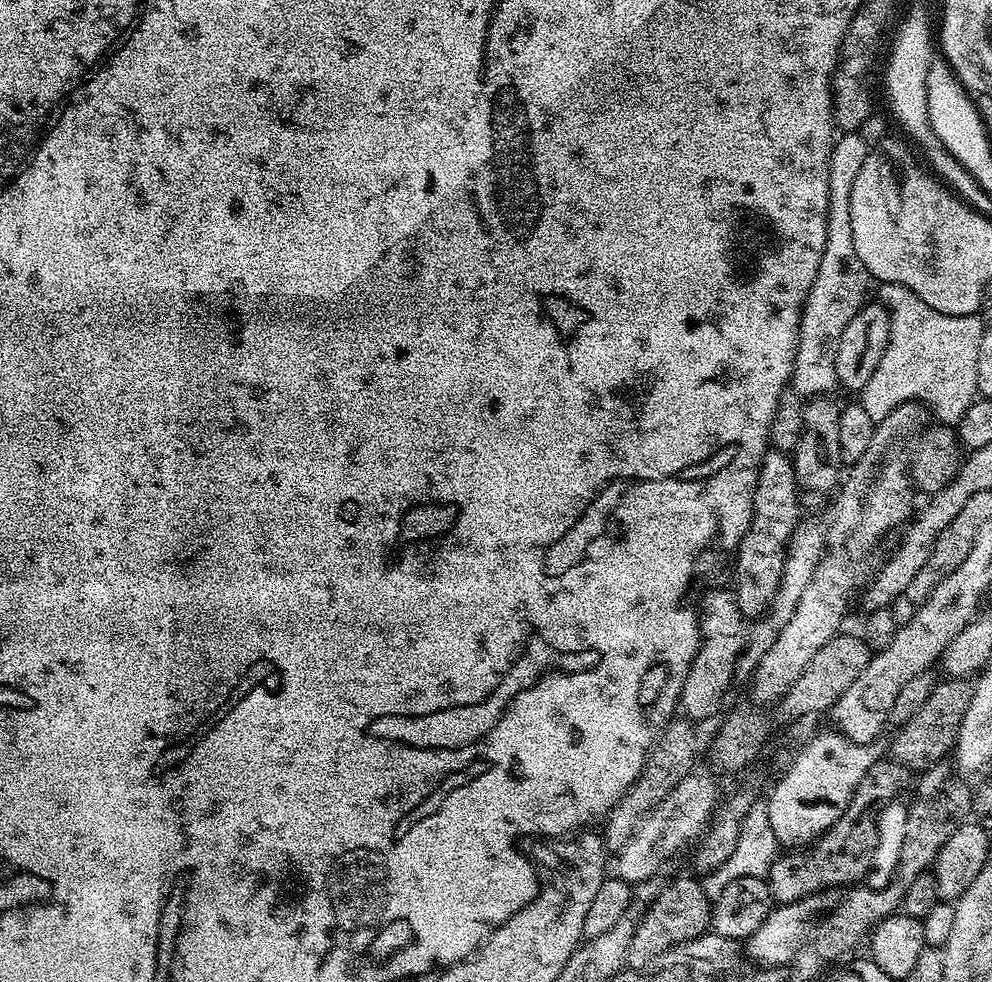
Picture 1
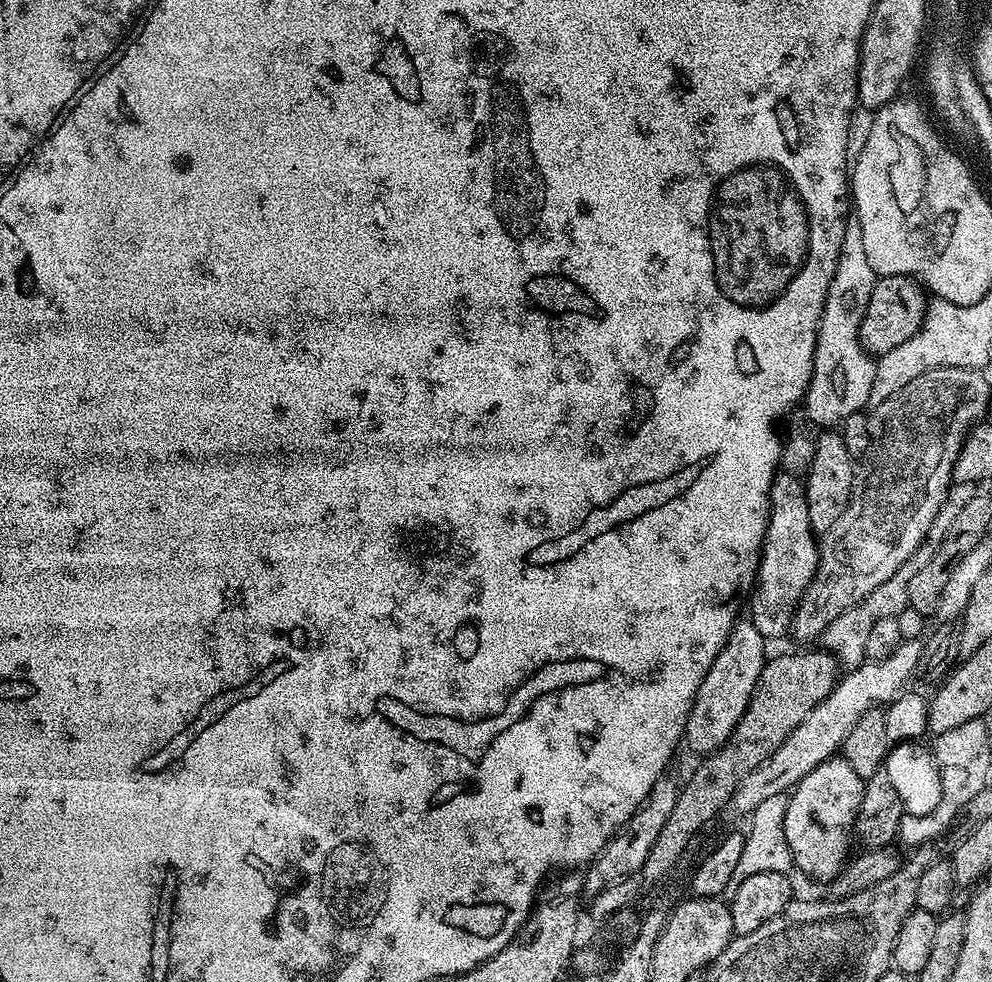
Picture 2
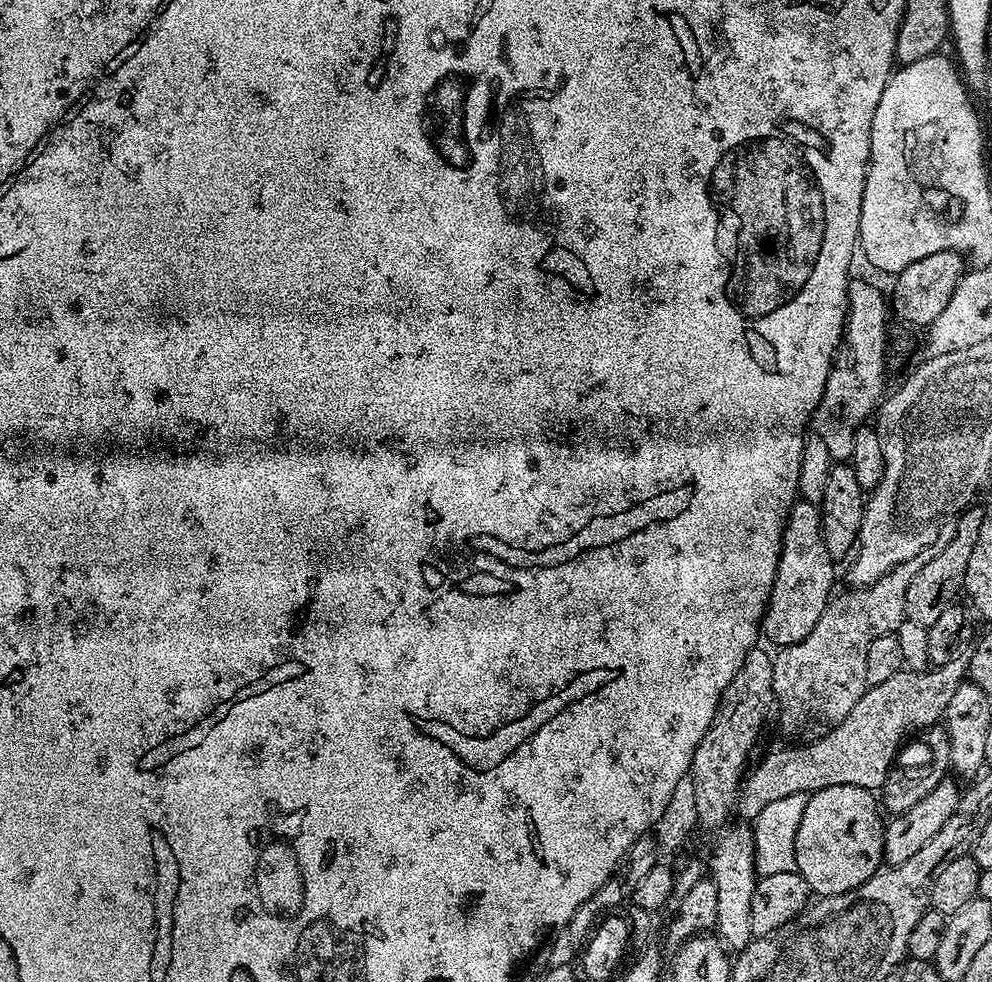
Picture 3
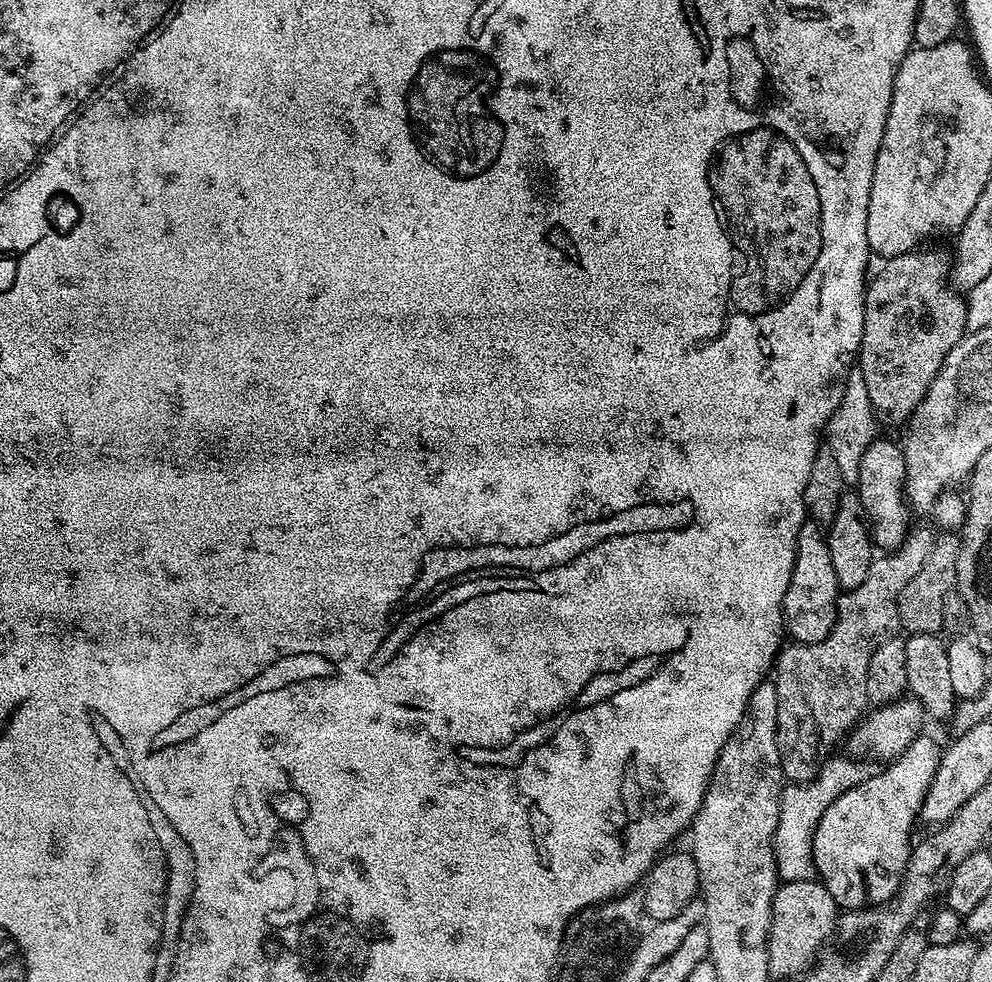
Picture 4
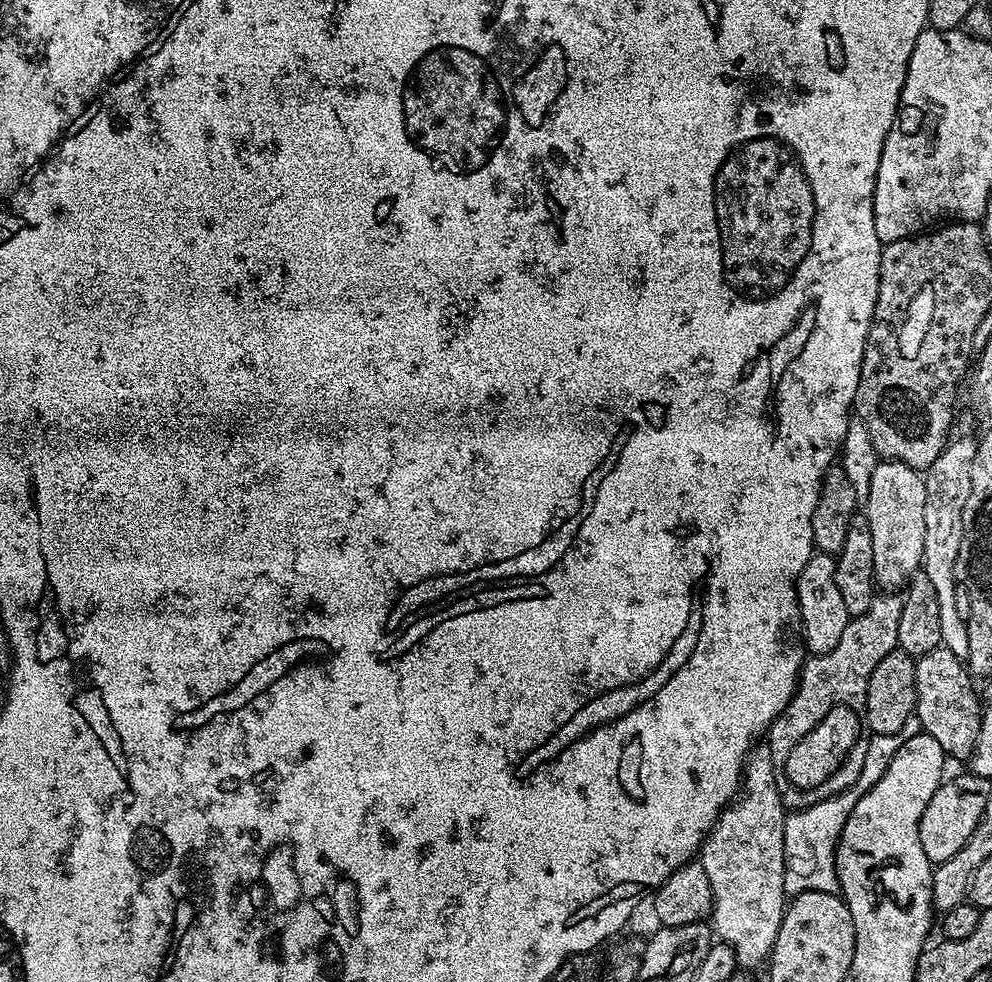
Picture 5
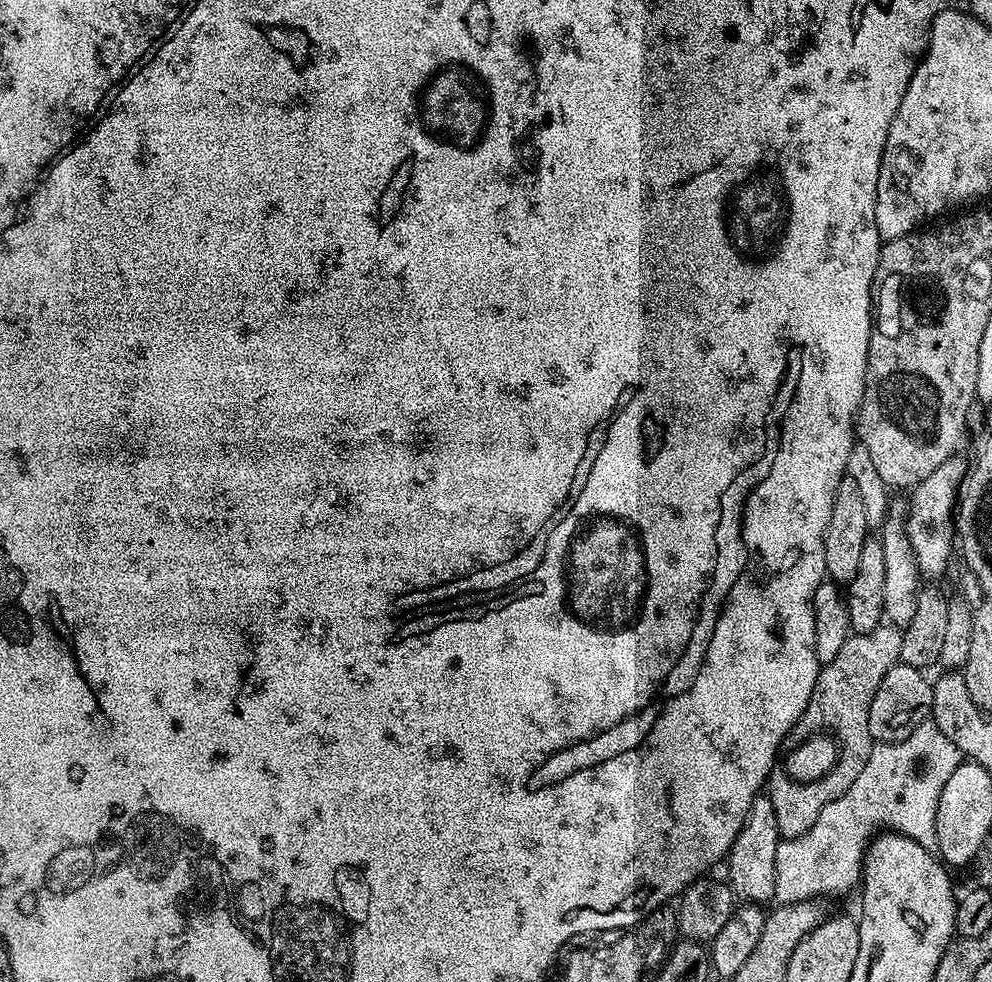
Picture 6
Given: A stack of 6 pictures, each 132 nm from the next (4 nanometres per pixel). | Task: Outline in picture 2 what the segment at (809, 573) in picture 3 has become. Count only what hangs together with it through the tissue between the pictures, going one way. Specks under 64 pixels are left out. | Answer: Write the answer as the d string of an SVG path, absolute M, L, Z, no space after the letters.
M783 470L777 471L768 492L768 525L764 545L760 547L756 582L750 593L750 619L765 641L772 642L779 636L789 635L796 607L814 578L819 557L818 536L810 526L810 506L806 506L804 480Z

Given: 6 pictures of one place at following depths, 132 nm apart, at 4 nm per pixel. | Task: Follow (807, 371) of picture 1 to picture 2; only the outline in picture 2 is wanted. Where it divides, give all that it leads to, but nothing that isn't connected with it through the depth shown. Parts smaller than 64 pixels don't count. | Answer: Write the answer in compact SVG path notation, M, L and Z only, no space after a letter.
M855 218L849 219L846 234L842 238L842 250L838 258L836 273L824 299L824 309L816 335L812 377L802 401L803 411L808 413L809 421L813 425L821 424L819 426L821 429L828 430L833 426L843 425L844 420L850 418L850 414L864 412L869 407L868 399L870 398L870 390L874 386L876 360L860 345L860 327L862 326L862 318L866 314L866 306L870 306L870 294L874 294L877 279L876 271L873 270L866 258L860 221Z

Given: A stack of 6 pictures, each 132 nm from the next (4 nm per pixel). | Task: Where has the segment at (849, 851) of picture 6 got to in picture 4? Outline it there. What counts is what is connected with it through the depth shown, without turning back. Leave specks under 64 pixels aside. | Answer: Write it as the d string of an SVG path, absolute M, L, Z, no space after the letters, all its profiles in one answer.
M836 754L821 764L816 777L812 780L800 783L788 782L783 785L778 810L778 826L772 843L772 853L776 859L776 875L781 881L802 882L817 879L812 857L812 839L818 822L822 822L822 814L826 814L830 802L834 802L838 794L846 794L846 790L854 790L854 786L871 778L873 771L873 765L863 759Z

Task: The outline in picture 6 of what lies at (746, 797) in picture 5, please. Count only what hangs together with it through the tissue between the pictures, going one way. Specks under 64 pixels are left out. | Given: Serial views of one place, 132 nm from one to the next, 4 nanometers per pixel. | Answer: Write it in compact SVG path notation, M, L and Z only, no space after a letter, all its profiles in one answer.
M761 794L750 806L748 817L744 820L738 838L734 838L731 850L726 857L728 864L727 883L730 885L733 897L742 899L752 906L763 905L763 900L771 901L776 885L774 858L782 837L778 830L778 821L774 818L774 806L767 795Z

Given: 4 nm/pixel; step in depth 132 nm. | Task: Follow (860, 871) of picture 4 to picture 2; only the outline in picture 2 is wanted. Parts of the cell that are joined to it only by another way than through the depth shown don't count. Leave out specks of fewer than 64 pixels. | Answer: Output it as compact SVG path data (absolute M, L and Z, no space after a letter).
M843 758L822 762L802 782L791 789L786 806L784 833L793 865L812 880L830 882L849 859L848 843L853 843L858 806L862 802L865 777L854 774L854 766Z

